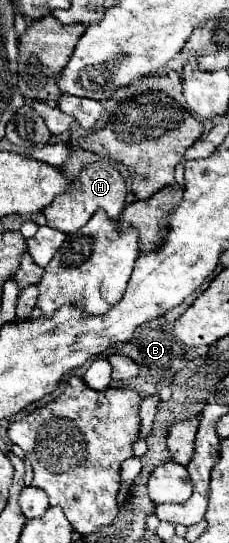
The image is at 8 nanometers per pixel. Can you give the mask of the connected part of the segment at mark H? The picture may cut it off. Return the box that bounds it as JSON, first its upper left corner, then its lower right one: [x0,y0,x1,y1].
[44,162,126,234]

